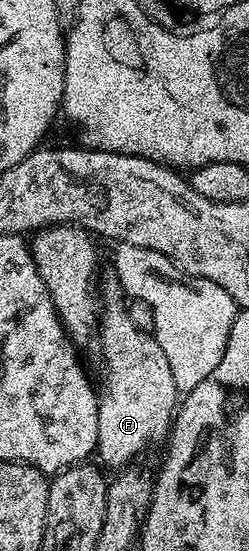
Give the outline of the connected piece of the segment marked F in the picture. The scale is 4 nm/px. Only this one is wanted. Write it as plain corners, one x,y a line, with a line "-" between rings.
108,276
102,282
102,309
98,314
99,342
100,354
104,357
104,390
102,386
98,394
100,407
96,454
105,467
123,468
133,465
147,446
155,442
163,443
167,439
178,409
178,391
174,376
170,373
170,363
166,361
156,337
136,327
134,320
130,320
120,282
115,276

